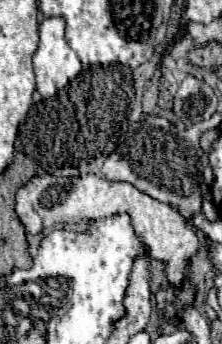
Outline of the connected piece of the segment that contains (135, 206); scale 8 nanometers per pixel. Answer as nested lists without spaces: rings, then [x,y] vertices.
[[[52,174],[30,178],[20,190],[22,198],[18,200],[18,218],[24,224],[28,234],[40,234],[42,230],[52,228],[54,224],[78,224],[90,220],[104,220],[106,216],[114,216],[118,212],[126,212],[132,218],[134,232],[140,244],[146,244],[146,252],[150,252],[152,260],[158,260],[166,268],[166,278],[172,284],[180,284],[186,276],[188,260],[200,246],[200,238],[196,236],[196,228],[188,226],[186,220],[168,204],[158,202],[132,184],[124,182],[108,182],[96,174],[86,174],[86,178],[56,178]]]

